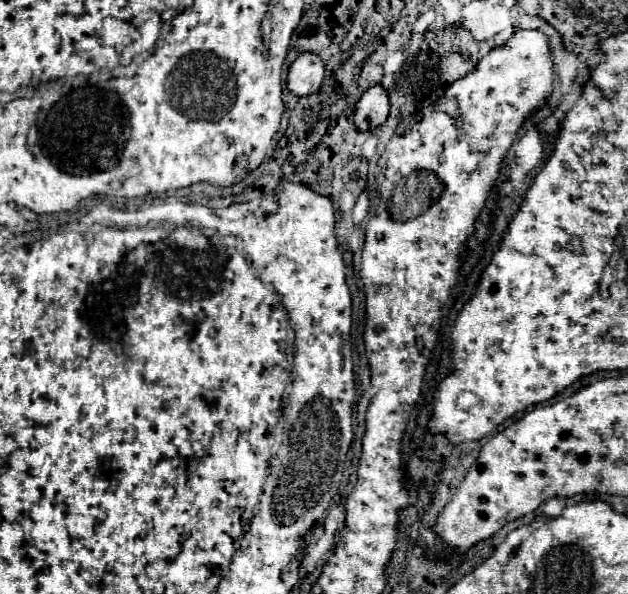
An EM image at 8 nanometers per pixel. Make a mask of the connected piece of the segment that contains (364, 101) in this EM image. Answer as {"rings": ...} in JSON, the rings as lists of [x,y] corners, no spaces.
{"rings":[[[372,87],[368,89],[356,103],[354,109],[354,125],[358,131],[372,131],[376,127],[380,127],[386,119],[388,119],[388,95],[384,93],[384,89]]]}

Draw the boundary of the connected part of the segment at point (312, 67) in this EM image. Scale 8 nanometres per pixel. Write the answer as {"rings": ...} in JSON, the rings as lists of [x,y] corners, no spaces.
{"rings":[[[302,53],[288,71],[288,89],[294,95],[312,95],[324,83],[324,61],[316,53]]]}

